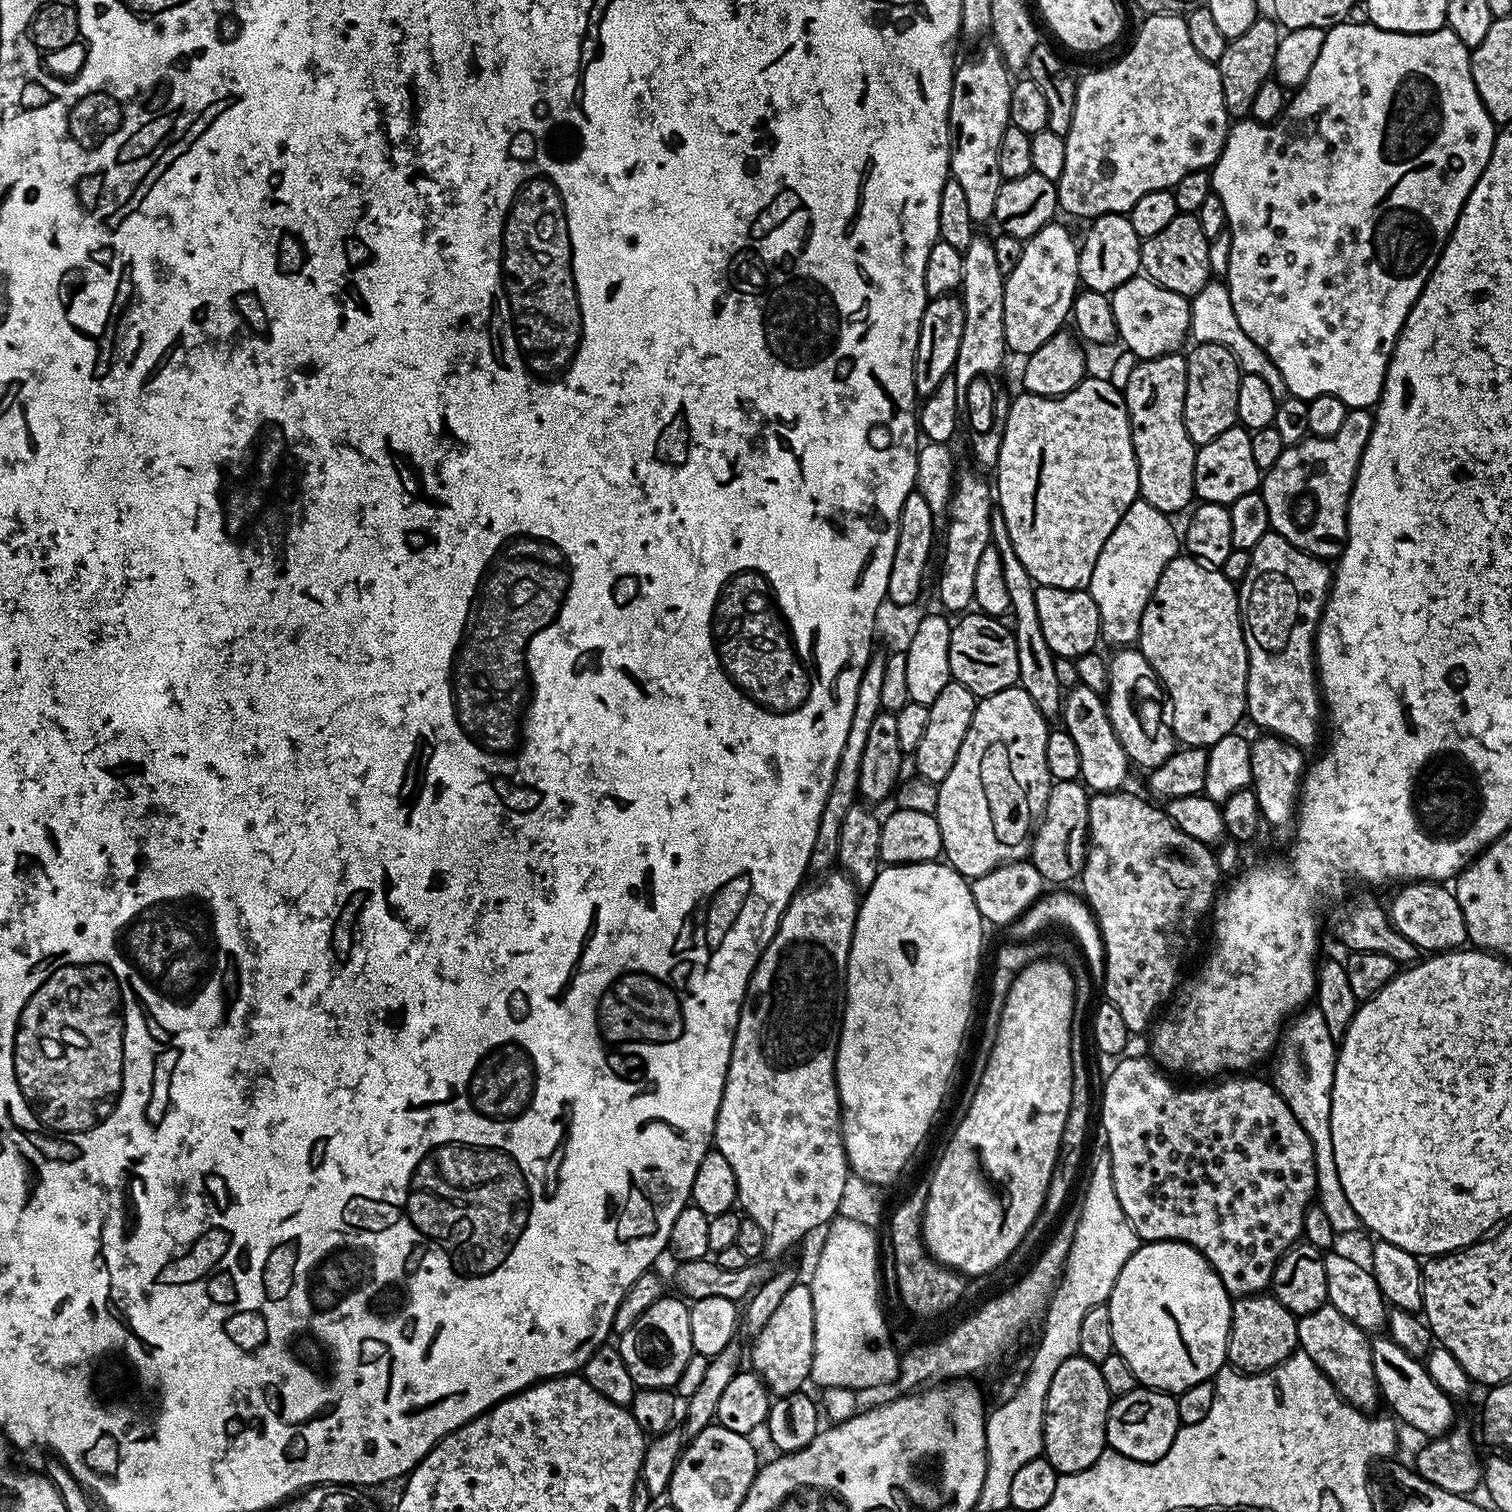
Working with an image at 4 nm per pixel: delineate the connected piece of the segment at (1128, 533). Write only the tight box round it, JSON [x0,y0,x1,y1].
[1086,498,1182,646]

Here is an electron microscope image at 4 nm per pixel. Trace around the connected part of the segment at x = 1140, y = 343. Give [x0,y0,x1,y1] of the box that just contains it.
[1110,274,1192,361]

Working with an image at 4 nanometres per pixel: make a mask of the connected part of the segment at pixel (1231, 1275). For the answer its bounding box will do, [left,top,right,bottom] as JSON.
[1098,1056,1316,1296]

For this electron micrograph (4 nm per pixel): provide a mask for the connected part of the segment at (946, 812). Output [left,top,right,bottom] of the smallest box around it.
[935,687,1053,878]

